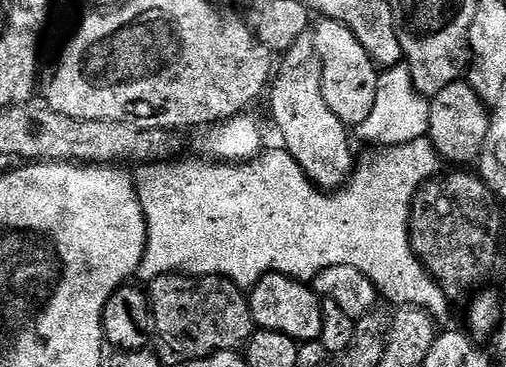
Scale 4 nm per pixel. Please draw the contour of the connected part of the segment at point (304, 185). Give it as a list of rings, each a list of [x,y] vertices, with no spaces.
[[[424,136],[416,141],[401,143],[397,146],[385,145],[372,148],[372,153],[367,153],[364,157],[358,158],[351,178],[347,180],[346,185],[334,191],[324,191],[312,185],[305,175],[305,171],[293,159],[293,155],[287,152],[286,148],[278,148],[271,150],[268,148],[266,151],[260,152],[259,156],[252,157],[250,161],[242,163],[216,163],[211,159],[202,159],[203,161],[180,160],[178,163],[144,164],[140,168],[143,170],[139,174],[136,172],[133,177],[135,190],[139,192],[139,202],[147,220],[147,246],[139,264],[138,280],[141,279],[143,283],[150,283],[155,277],[160,277],[166,273],[190,273],[192,275],[227,277],[240,289],[249,291],[267,273],[283,273],[287,277],[295,277],[298,281],[311,283],[314,282],[318,273],[329,267],[357,267],[357,271],[361,271],[361,275],[368,277],[379,290],[379,296],[384,302],[386,300],[392,301],[392,306],[395,307],[416,305],[434,317],[436,322],[443,323],[443,320],[450,315],[451,309],[453,309],[452,302],[448,301],[445,291],[439,286],[438,281],[431,276],[427,266],[419,260],[419,254],[415,252],[415,247],[411,244],[411,204],[415,198],[415,193],[426,181],[430,181],[432,177],[436,176],[441,169],[441,158],[437,150],[432,147],[430,140]]]

